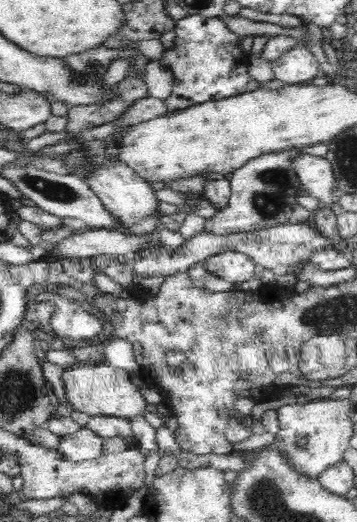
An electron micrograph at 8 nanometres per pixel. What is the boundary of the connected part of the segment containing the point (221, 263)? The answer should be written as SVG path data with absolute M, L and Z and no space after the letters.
M237 249L220 252L205 260L206 269L218 279L231 284L241 284L253 277L255 261Z

